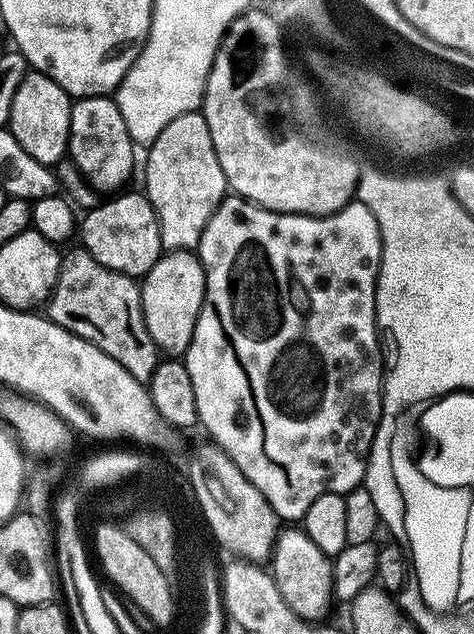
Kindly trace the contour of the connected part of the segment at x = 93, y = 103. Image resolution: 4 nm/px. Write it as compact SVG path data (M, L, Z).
M115 97L78 98L73 101L70 112L70 136L68 154L85 178L97 191L117 191L132 174L136 166L138 146L133 142L118 108Z

